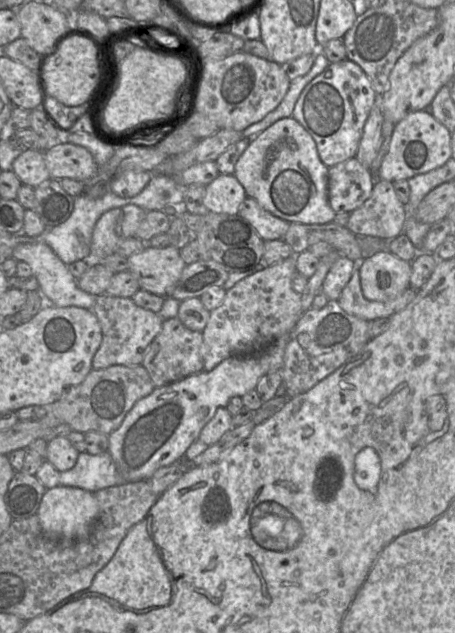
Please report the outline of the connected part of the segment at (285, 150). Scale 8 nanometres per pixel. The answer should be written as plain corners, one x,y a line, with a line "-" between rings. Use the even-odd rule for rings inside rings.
292,116
282,118
248,139
250,143
237,161
233,174
244,187
247,197
290,223
327,224
334,220
336,212
328,202
328,167
321,161
314,139
298,121

